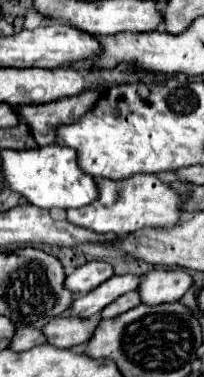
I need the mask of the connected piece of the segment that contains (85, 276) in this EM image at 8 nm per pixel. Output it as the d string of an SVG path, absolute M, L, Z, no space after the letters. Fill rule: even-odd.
M92 260L92 262L86 262L84 266L76 268L76 272L66 278L66 286L68 286L68 290L72 290L76 294L86 294L86 292L98 288L102 282L106 282L112 276L114 276L114 268L108 262Z

